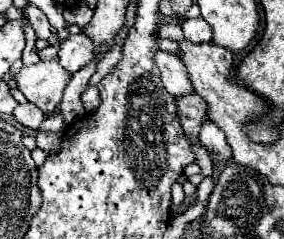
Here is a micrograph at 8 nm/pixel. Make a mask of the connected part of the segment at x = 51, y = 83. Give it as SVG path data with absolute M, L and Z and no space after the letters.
M57 58L47 62L39 60L33 66L23 66L17 74L19 90L45 114L51 114L57 108L69 80L71 74L67 70L61 70Z

